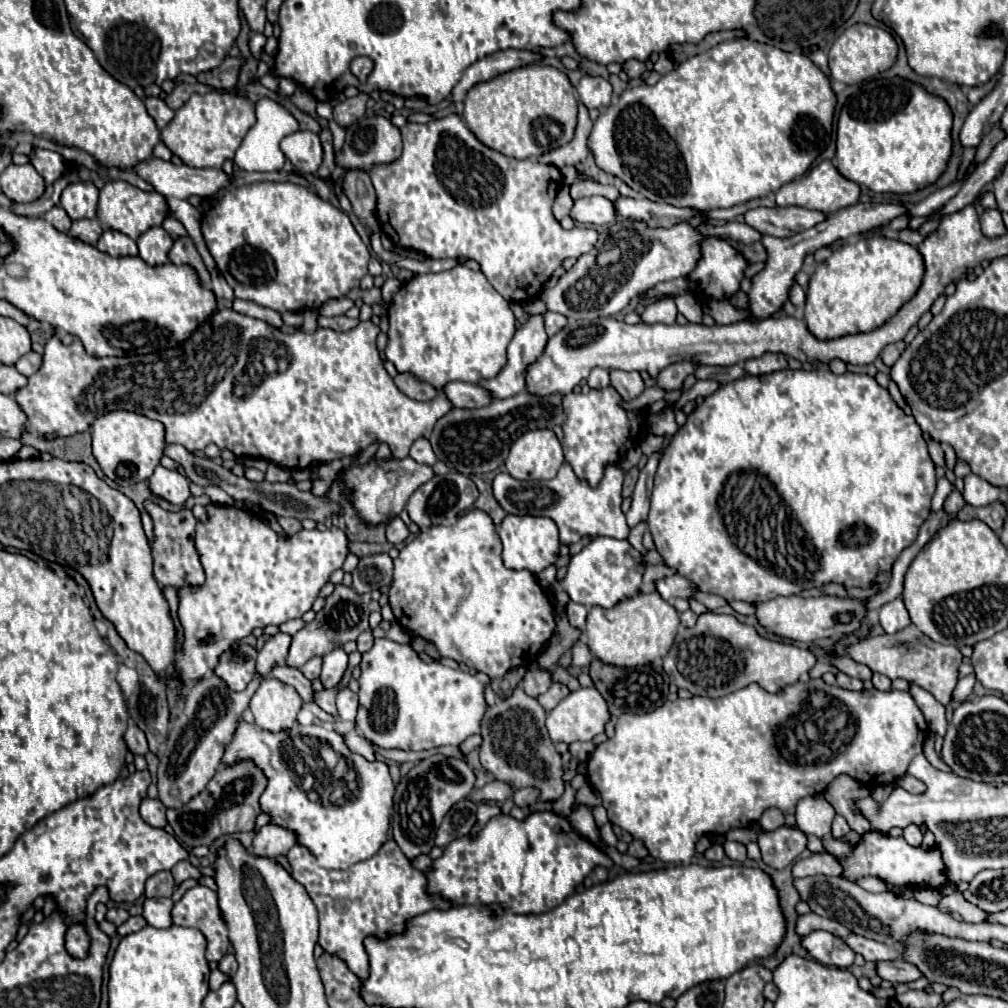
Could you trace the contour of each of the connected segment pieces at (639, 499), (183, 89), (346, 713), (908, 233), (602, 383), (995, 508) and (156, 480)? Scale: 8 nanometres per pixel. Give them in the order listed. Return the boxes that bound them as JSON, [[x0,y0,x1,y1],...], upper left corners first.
[[626,452,658,528],[164,84,212,110],[336,688,358,722],[896,228,922,246],[588,368,610,388],[958,502,1006,532],[148,466,190,506]]

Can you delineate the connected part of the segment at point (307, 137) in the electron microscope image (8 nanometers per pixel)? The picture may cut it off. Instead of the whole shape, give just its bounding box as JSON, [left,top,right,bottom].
[280,132,322,174]

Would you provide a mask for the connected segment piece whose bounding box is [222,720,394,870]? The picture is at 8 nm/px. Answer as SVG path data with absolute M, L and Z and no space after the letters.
M240 720L236 736L226 748L222 764L254 760L254 764L268 776L268 788L264 796L260 796L262 810L270 812L276 824L292 828L300 836L298 844L304 844L312 854L320 856L328 868L348 870L352 864L374 856L380 844L388 840L394 782L384 762L368 762L364 756L348 752L344 738L332 728L326 728L326 734L318 738L334 748L334 752L340 756L340 764L350 762L350 768L346 768L340 782L314 782L312 792L302 788L300 776L288 766L284 758L284 742L294 740L290 732L274 734L254 726L252 722Z

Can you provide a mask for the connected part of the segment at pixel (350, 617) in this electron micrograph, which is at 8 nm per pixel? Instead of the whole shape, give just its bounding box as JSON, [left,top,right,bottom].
[286,584,370,668]

